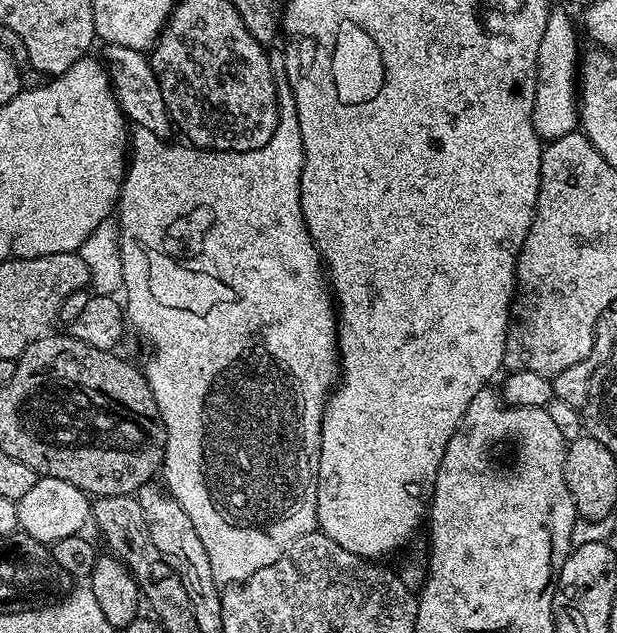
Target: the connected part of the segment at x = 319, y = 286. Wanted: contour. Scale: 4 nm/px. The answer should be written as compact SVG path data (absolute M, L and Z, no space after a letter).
M291 107L282 108L277 115L277 128L271 133L271 141L254 151L207 151L192 145L180 147L174 141L166 141L155 137L142 127L133 127L127 148L127 166L125 168L125 180L121 183L121 198L117 201L115 218L121 228L121 255L122 255L122 281L123 286L123 310L128 322L133 323L149 338L153 346L153 356L143 363L146 379L151 385L151 393L159 405L159 413L163 417L163 425L167 429L167 445L165 446L165 461L163 464L164 484L173 498L183 505L183 513L191 517L191 525L195 525L195 533L199 533L199 541L203 541L203 549L207 551L208 560L211 561L211 570L214 573L214 581L218 585L236 585L243 583L247 577L259 573L259 569L267 569L279 557L283 557L290 545L299 541L299 537L310 535L318 530L317 526L317 474L319 473L319 457L321 456L320 442L315 441L321 430L321 417L325 414L325 404L328 403L330 394L339 378L339 352L337 350L337 312L335 299L327 286L327 271L323 266L323 256L313 244L311 233L305 224L303 209L301 208L301 170L305 164L303 153L303 137L299 133L299 117Z

